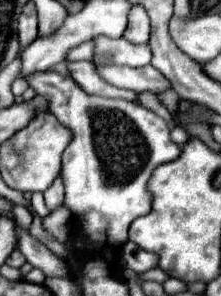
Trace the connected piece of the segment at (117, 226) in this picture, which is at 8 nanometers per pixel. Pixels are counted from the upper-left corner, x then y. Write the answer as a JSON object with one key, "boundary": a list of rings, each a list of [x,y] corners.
{"boundary":[[[53,70],[29,74],[25,80],[47,100],[57,120],[73,130],[73,142],[63,152],[63,204],[77,218],[79,232],[91,244],[93,254],[115,262],[113,254],[127,242],[129,224],[151,210],[147,182],[153,170],[163,162],[175,160],[181,154],[181,146],[171,140],[167,122],[139,102],[91,96],[69,74]]]}

